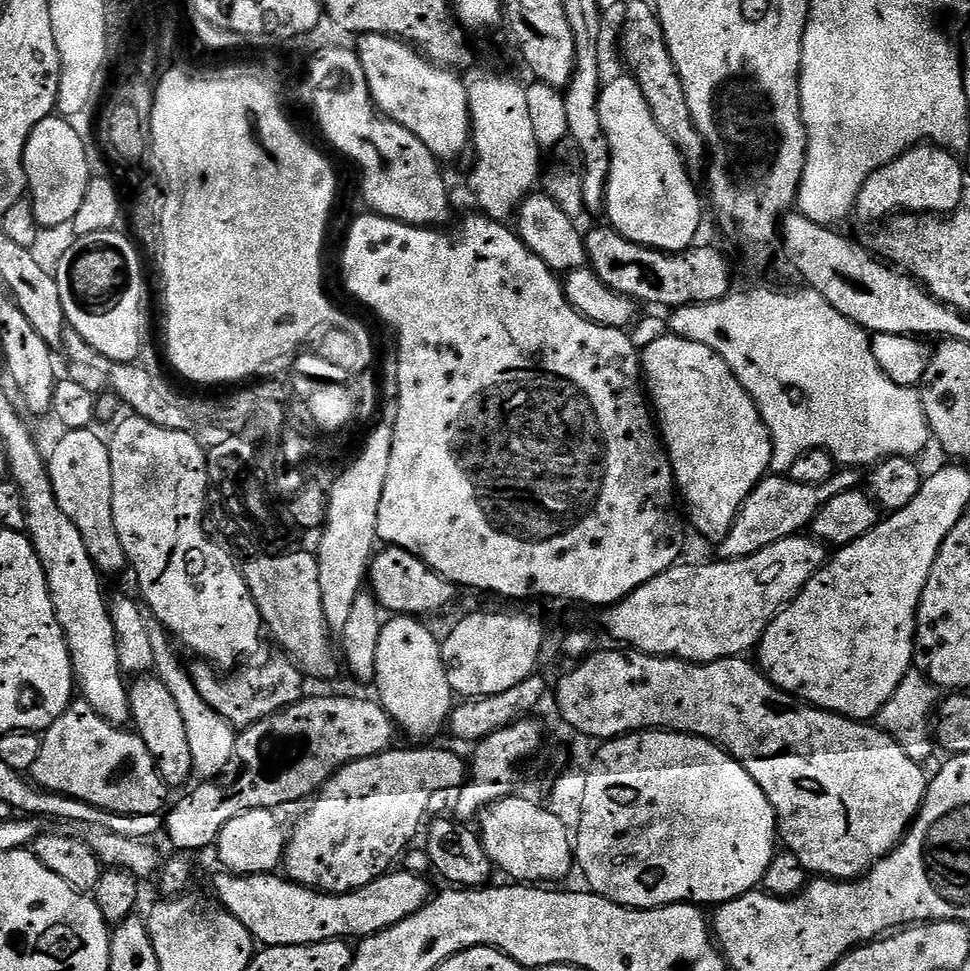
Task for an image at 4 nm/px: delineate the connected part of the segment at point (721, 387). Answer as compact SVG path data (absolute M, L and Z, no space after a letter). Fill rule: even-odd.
M663 336L642 349L642 380L658 421L668 461L676 475L676 487L687 519L690 524L692 519L693 526L706 539L713 542L726 539L746 498L769 475L772 467L772 435L756 403L717 352L710 350L710 346L702 346L702 342L690 342L681 336Z

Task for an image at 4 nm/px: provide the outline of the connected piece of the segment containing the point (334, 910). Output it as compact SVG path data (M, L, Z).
M220 870L213 882L212 888L216 891L215 899L220 907L224 908L238 922L246 926L257 945L273 948L274 946L306 946L327 940L342 940L345 938L363 938L376 936L382 930L402 922L402 918L410 918L430 899L428 884L423 875L416 875L407 870L389 871L378 877L370 886L362 886L357 892L347 892L335 896L329 892L321 892L314 888L303 888L300 884L285 878L280 874L265 874L262 876L235 876L233 872Z

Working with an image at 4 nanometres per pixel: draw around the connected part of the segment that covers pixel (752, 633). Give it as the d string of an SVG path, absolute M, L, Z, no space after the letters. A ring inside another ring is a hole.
M797 534L790 538L782 538L782 542L774 542L774 546L766 546L766 550L762 550L758 554L750 554L746 558L738 558L737 560L713 559L713 564L684 564L678 562L673 568L667 568L662 574L658 574L658 578L654 578L650 582L646 582L642 586L638 586L638 590L634 590L626 598L622 598L618 603L605 607L604 612L600 616L600 620L604 623L604 628L617 640L617 645L627 646L629 649L645 652L647 656L667 656L673 660L689 660L691 664L709 664L715 660L730 660L733 658L743 657L744 652L748 652L759 645L760 640L764 636L764 631L770 626L770 622L774 622L774 618L780 612L784 611L789 604L795 600L796 595L806 586L806 582L810 582L810 578L814 578L814 574L818 574L818 570L824 567L830 559L829 549L811 534Z

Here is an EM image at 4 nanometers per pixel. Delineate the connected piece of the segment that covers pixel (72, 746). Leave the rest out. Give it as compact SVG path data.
M73 702L42 733L42 751L38 754L38 762L34 762L30 773L37 788L45 788L47 792L57 792L63 796L73 796L75 800L86 802L95 808L118 814L160 814L165 811L164 799L170 795L170 789L164 783L158 770L156 760L146 750L146 742L137 736L135 731L106 722L89 704Z

